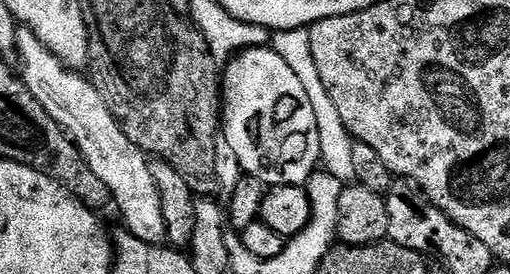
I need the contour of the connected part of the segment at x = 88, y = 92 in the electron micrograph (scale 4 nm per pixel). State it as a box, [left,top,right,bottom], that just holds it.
[16,30,168,244]

